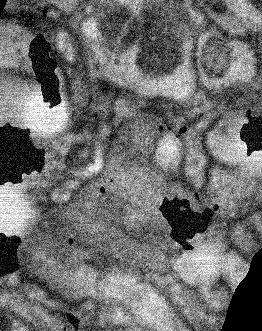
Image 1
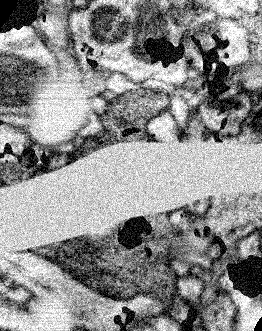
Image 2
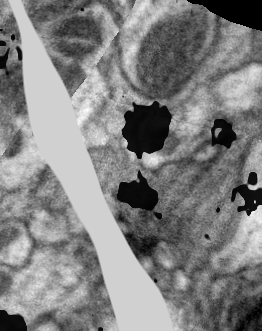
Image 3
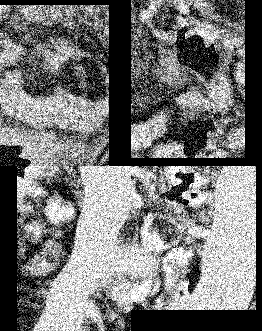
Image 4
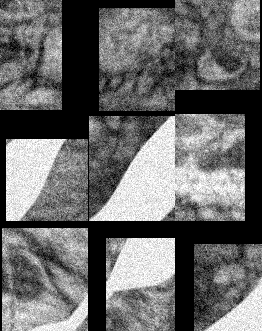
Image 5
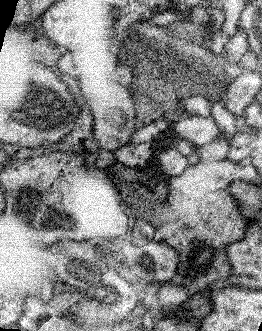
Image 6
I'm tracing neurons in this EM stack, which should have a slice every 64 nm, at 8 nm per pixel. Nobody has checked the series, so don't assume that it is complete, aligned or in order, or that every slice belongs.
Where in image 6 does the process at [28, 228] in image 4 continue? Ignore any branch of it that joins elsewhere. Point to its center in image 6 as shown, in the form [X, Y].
[255, 117]

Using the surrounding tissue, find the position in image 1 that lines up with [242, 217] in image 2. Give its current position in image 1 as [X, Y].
[238, 199]

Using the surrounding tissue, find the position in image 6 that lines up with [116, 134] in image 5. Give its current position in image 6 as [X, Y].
[259, 105]

